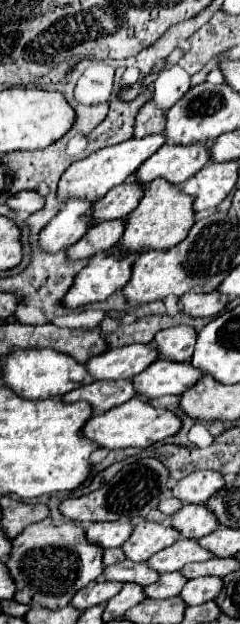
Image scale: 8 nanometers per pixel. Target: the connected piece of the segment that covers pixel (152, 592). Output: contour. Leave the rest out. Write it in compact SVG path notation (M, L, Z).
M179 571L175 573L165 573L161 575L161 579L153 585L147 585L145 587L145 593L147 597L151 599L167 599L167 597L175 597L181 593L181 587L185 585L185 575L181 575Z

